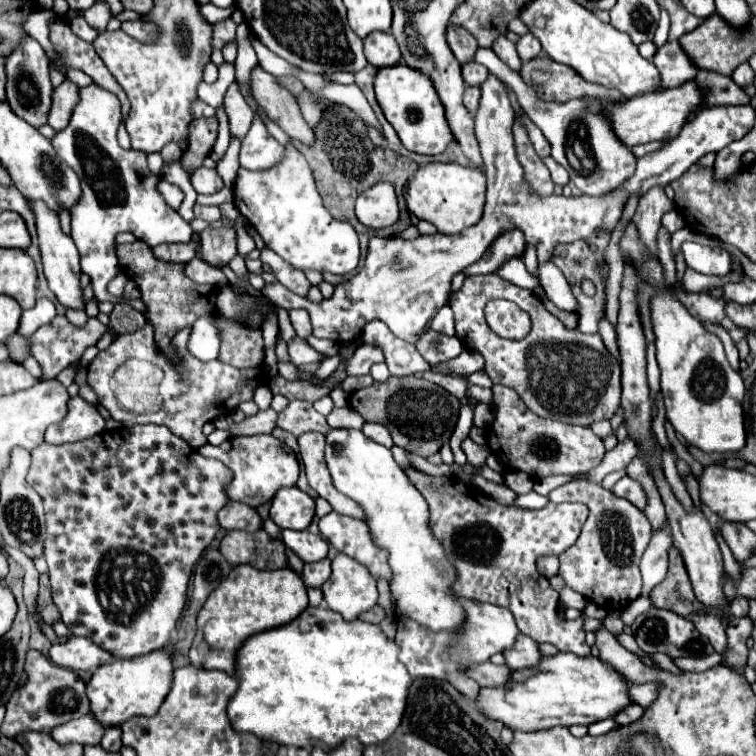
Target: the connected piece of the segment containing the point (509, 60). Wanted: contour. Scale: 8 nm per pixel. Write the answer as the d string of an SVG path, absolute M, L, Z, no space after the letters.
M499 38L495 44L493 44L493 52L511 68L511 70L521 70L523 66L523 60L519 58L517 50L515 50L515 44L509 42L507 38Z

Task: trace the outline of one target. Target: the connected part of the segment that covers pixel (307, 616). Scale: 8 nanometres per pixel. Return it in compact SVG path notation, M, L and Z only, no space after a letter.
M309 606L293 622L251 636L237 656L239 690L227 708L233 728L295 748L321 746L323 750L333 750L349 736L365 746L385 742L403 720L413 684L411 674L399 660L399 644L395 640L387 638L377 624L347 622L329 608Z

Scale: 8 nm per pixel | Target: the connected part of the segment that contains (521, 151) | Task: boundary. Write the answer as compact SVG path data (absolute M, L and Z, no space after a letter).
M515 114L515 122L513 122L513 136L515 136L515 150L517 150L517 158L523 166L523 178L527 182L527 186L539 194L539 196L551 196L553 194L553 180L549 176L549 170L547 166L543 164L543 160L537 156L531 140L529 140L529 134L527 134L527 128L525 124L521 122L521 116Z

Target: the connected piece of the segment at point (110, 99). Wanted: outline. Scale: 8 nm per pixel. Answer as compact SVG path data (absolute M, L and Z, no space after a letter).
M87 86L81 88L81 100L73 110L71 122L63 132L51 140L57 154L73 166L81 178L81 200L71 210L71 238L81 256L81 270L91 278L95 298L111 304L127 304L143 312L141 298L127 300L123 296L111 296L107 292L107 282L111 282L119 270L115 258L115 236L119 232L131 232L135 238L157 246L163 242L189 242L191 226L163 200L157 184L161 182L159 174L153 174L147 166L147 154L141 150L123 150L117 144L117 126L121 120L121 102L119 98L101 88Z

